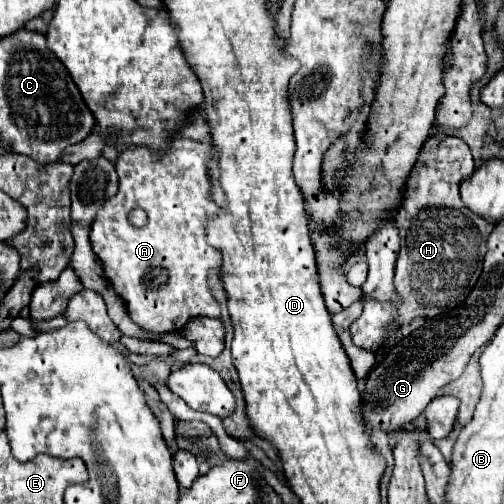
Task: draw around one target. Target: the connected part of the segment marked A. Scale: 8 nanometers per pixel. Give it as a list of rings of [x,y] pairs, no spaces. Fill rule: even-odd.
[[[174,138],[160,158],[156,158],[154,152],[144,146],[126,148],[116,162],[116,172],[120,178],[118,192],[98,210],[90,228],[92,248],[104,266],[106,278],[126,302],[132,322],[154,334],[178,332],[190,318],[196,316],[220,316],[220,304],[208,286],[208,272],[222,268],[220,250],[206,242],[208,218],[216,216],[220,210],[220,206],[212,200],[212,184],[208,176],[212,148],[214,146],[210,142],[194,142],[186,138]],[[136,206],[148,214],[148,224],[144,228],[134,228],[128,224],[128,212]]]

